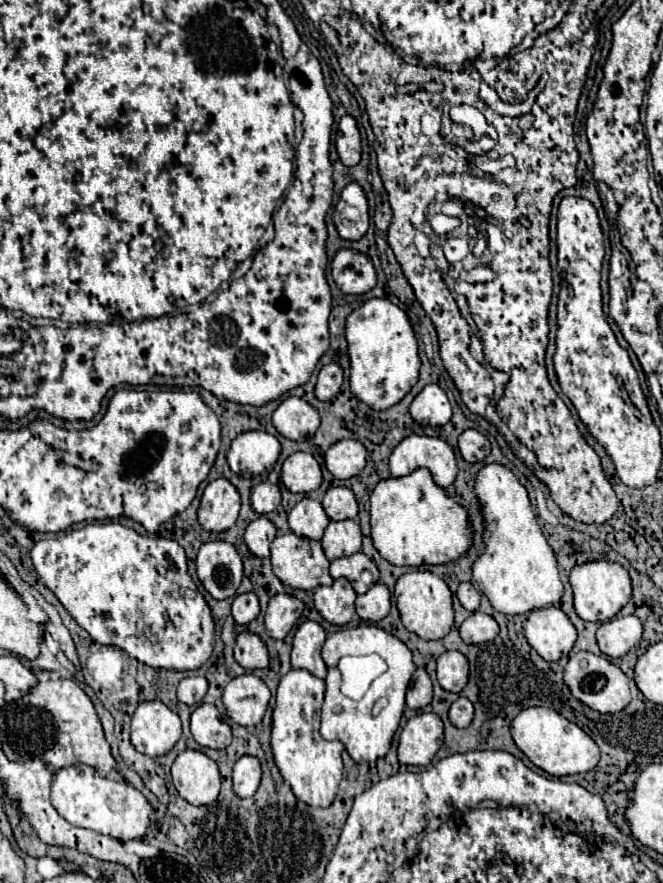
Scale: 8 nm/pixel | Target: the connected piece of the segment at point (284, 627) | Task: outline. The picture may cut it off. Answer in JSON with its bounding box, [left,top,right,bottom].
[266,594,304,640]

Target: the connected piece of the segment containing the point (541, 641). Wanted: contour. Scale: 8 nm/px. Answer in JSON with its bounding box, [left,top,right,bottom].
[524,606,578,662]

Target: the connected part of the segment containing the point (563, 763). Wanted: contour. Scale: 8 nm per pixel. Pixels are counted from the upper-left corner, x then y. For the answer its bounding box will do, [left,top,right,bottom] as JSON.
[512,708,600,776]

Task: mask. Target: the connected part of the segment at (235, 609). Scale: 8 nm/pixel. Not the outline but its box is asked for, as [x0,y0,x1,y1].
[232,592,260,624]

